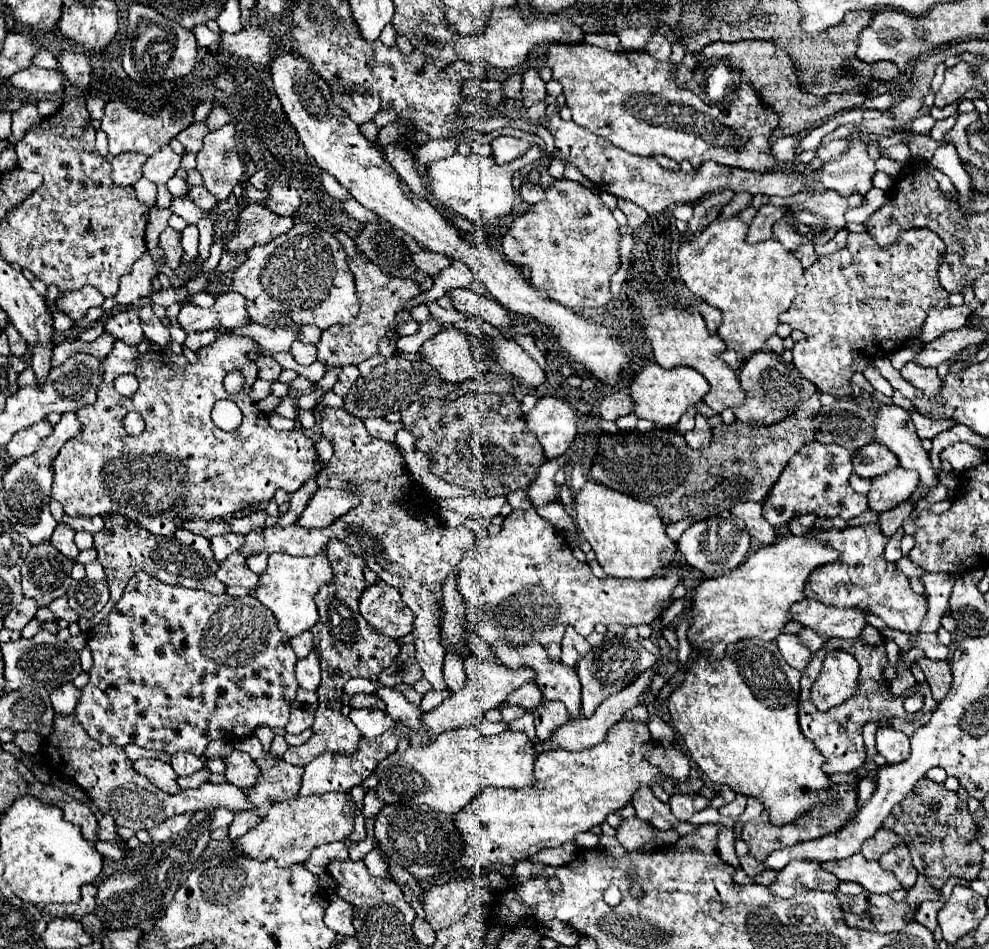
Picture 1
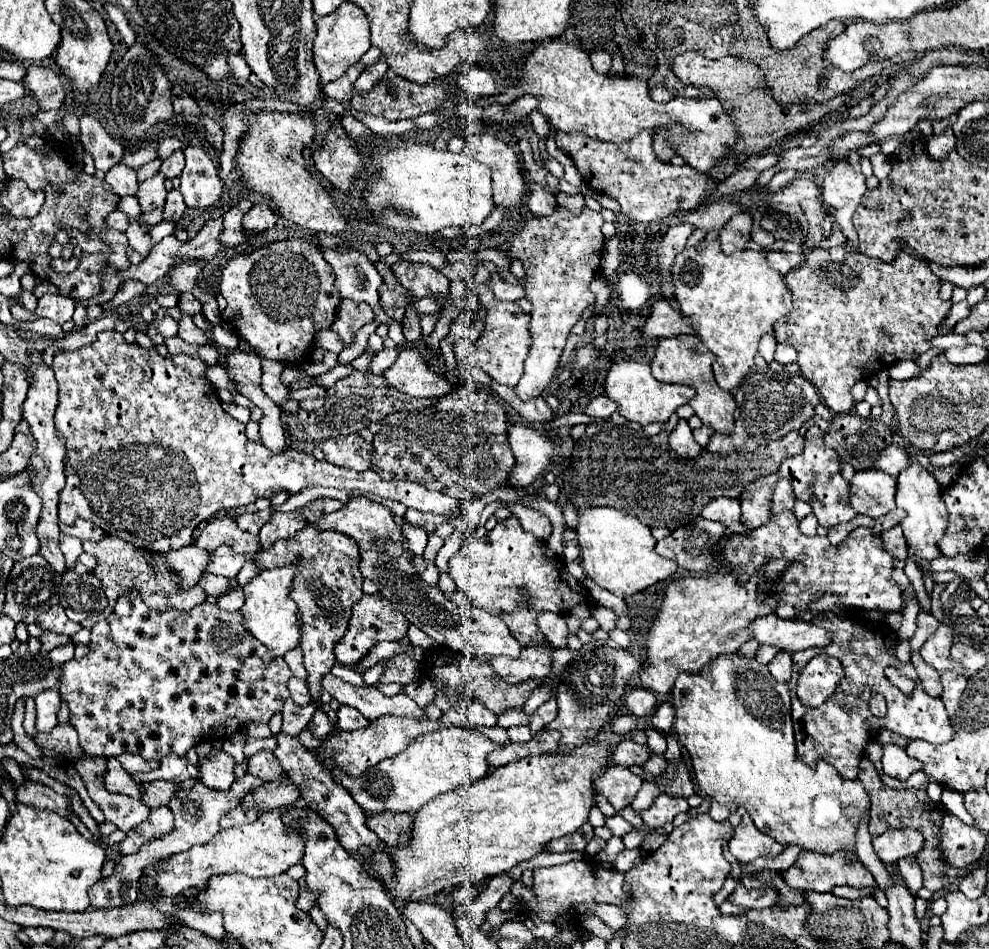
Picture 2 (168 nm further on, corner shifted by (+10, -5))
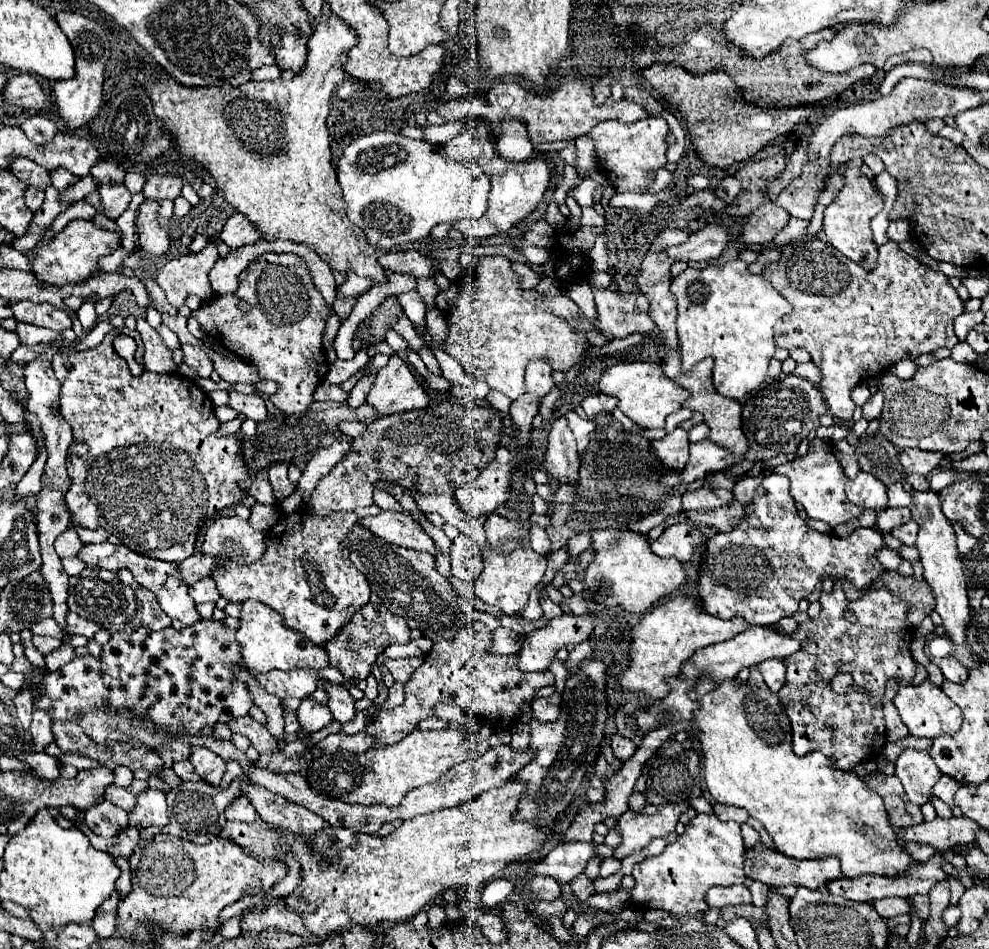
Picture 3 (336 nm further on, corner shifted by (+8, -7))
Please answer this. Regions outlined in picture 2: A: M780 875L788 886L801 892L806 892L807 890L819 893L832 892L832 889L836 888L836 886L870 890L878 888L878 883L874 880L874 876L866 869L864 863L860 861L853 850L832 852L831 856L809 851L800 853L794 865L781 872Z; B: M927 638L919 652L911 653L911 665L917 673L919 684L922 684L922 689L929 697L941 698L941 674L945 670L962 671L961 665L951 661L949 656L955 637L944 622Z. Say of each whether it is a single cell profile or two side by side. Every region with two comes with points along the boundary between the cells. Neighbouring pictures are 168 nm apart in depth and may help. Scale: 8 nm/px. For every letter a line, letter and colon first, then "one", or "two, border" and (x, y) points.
A: one
B: two, border (919, 651), (921, 658), (941, 673)

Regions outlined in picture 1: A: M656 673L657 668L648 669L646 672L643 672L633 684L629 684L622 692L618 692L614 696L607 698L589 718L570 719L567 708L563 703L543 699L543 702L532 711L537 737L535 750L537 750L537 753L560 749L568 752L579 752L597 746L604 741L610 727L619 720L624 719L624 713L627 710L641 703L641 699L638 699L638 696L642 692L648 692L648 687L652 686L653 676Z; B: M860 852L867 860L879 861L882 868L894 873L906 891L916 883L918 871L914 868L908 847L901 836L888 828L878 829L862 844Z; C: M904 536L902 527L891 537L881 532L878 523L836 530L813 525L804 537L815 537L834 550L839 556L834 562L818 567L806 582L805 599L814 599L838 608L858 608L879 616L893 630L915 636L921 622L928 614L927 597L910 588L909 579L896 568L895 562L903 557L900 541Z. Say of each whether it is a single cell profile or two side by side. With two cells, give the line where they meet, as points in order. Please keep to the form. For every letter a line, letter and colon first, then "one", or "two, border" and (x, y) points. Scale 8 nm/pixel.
A: two, border (570, 719), (559, 726), (547, 739), (537, 741)
B: two, border (903, 844), (896, 844), (884, 853), (879, 858), (879, 861)
C: two, border (889, 537), (885, 543), (884, 556), (894, 563)

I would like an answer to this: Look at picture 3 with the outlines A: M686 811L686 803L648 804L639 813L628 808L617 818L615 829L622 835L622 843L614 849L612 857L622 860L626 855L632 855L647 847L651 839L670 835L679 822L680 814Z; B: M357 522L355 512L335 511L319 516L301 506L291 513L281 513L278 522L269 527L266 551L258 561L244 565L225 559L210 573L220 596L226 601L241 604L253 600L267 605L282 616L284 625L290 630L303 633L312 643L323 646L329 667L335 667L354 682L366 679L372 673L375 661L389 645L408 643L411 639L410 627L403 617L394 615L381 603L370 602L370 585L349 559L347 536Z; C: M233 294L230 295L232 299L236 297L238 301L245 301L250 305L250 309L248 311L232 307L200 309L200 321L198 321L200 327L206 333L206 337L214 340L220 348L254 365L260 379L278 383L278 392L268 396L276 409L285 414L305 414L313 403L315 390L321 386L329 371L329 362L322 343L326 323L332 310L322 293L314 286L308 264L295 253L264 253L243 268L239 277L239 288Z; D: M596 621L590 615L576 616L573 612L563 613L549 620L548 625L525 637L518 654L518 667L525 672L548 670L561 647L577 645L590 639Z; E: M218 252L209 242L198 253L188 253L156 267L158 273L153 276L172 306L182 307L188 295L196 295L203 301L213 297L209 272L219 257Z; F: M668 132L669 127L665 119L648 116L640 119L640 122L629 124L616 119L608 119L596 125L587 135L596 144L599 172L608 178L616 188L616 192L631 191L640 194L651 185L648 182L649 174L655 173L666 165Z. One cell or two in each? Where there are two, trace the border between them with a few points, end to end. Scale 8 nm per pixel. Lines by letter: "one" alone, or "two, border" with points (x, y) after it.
A: one
B: two, border (369, 602), (358, 610), (337, 631), (333, 638), (328, 639), (323, 645)
C: one
D: one
E: one
F: one

